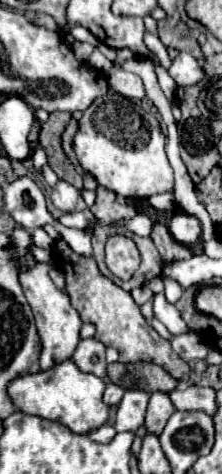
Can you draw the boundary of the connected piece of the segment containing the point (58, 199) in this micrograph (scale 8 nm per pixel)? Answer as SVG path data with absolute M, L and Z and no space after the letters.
M59 180L57 186L51 190L51 200L53 204L59 208L59 210L65 210L65 212L73 212L75 206L77 206L77 200L79 200L79 190L65 182L65 180Z

